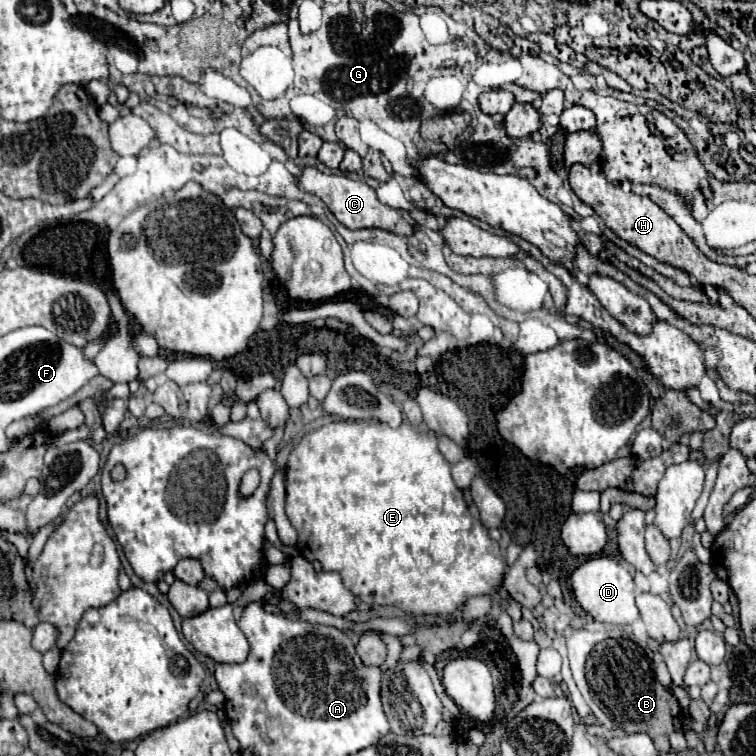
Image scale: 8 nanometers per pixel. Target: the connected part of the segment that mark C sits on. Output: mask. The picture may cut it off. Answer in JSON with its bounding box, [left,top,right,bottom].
[298,166,416,236]

